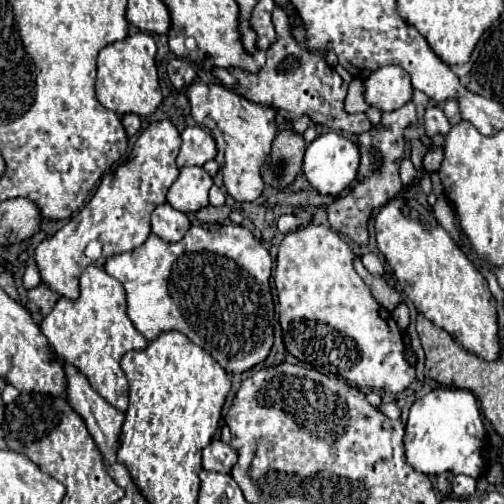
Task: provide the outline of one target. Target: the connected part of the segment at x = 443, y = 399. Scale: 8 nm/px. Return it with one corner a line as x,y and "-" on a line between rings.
439,387
417,399
409,409
405,427
405,459
413,469
425,475
453,471
455,475
463,473
477,479
485,473
485,463
481,457
483,439
485,427
475,395
463,389

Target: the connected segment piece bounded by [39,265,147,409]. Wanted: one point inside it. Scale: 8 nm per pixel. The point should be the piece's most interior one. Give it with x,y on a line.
92,334

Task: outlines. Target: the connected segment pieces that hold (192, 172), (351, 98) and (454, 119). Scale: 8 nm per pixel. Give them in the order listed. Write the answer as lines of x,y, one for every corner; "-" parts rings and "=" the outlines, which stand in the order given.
183,167
177,181
167,191
167,203
183,213
197,213
209,205
209,189
213,179
203,167
=
353,79
349,83
349,93
345,99
345,111
347,113
359,113
359,111
367,111
367,109
369,109
369,105
367,105
365,95
363,95
363,81
=
449,99
449,101
445,103
443,113
447,115
447,119
449,119
449,123
451,123
451,125
457,125
457,123
461,121
461,115
459,115
459,105
457,105
457,101
455,101
455,99

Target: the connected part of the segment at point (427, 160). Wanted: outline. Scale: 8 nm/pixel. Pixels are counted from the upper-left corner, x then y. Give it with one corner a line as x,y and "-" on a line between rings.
429,147
429,151
425,153
423,157
423,165
425,165
425,171
431,173
431,171
437,171
439,165
441,165
441,159
443,159
443,149
441,147

